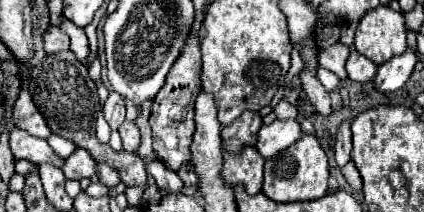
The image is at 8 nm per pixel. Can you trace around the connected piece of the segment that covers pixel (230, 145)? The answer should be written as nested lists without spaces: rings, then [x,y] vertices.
[[[243,112],[237,120],[221,130],[221,138],[229,152],[239,152],[241,146],[257,144],[257,132],[263,126],[259,112]]]

